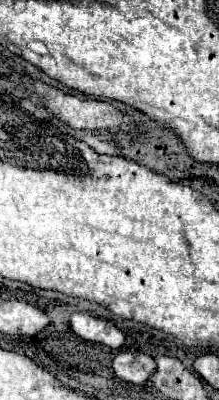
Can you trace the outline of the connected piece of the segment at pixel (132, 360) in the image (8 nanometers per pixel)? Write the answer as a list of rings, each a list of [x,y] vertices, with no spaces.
[[[118,352],[112,360],[114,374],[130,384],[144,384],[156,370],[154,358],[140,352]]]

